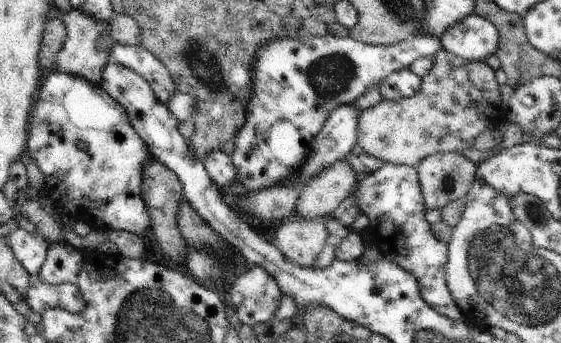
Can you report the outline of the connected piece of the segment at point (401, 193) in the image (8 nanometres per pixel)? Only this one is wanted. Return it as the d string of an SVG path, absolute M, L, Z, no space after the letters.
M386 163L380 170L363 176L356 183L352 196L356 196L356 204L368 220L368 231L363 234L364 242L371 244L356 262L368 264L378 262L382 258L394 261L400 268L410 272L418 280L422 300L440 312L442 316L458 322L466 318L446 284L446 262L448 262L448 246L438 240L432 232L432 225L426 220L426 200L420 188L420 180L416 167L410 165Z

